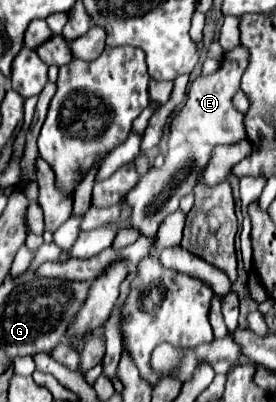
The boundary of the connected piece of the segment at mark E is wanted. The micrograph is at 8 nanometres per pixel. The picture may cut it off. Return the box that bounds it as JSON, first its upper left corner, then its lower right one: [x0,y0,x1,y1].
[125,46,247,236]

